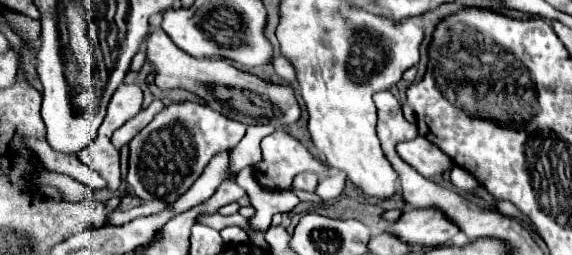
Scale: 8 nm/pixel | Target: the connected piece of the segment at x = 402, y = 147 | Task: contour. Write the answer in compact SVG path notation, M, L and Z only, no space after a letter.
M418 136L410 142L400 142L396 146L400 158L408 162L414 170L418 170L424 178L442 178L446 172L454 168L454 162L432 142Z

